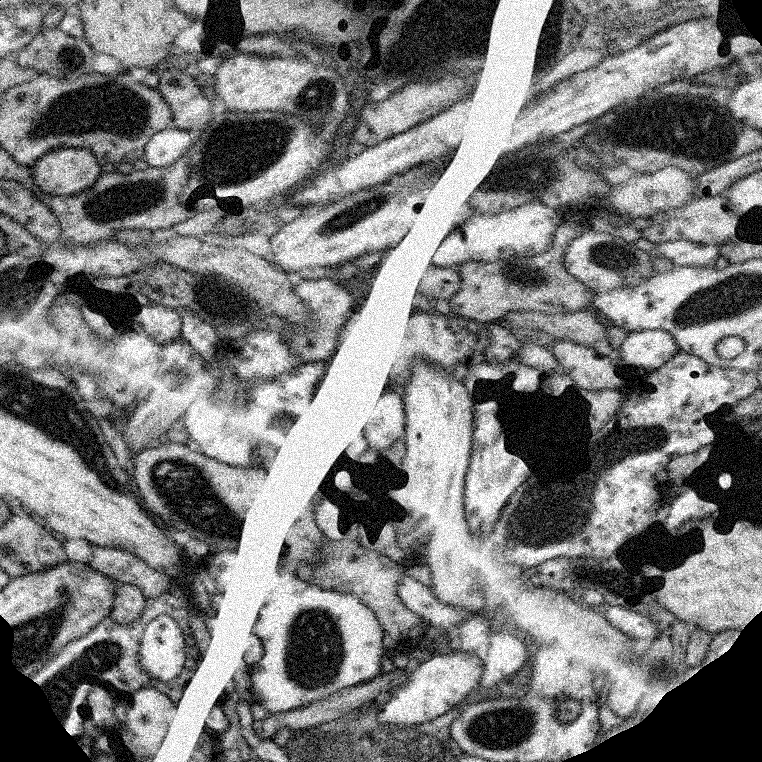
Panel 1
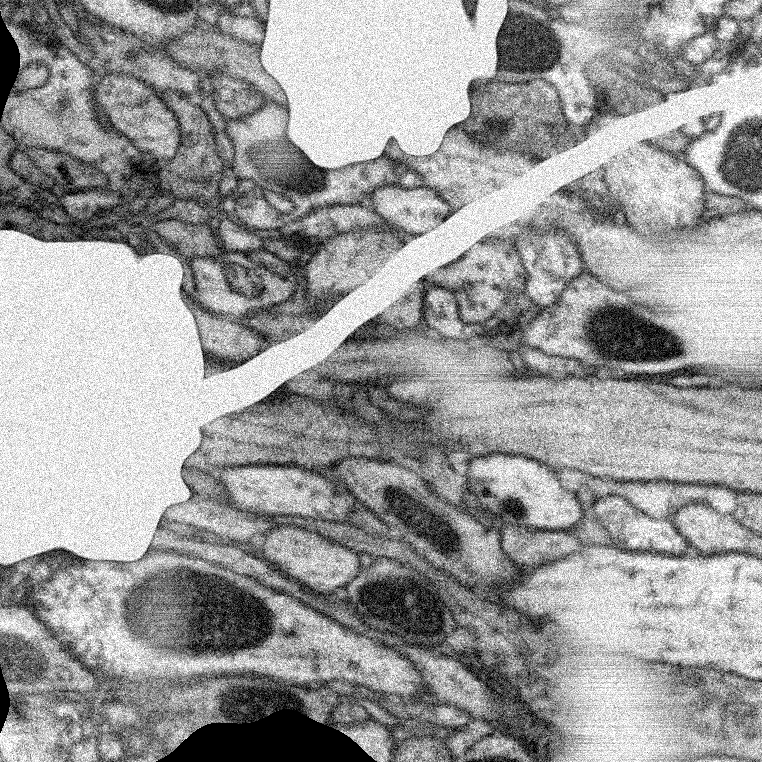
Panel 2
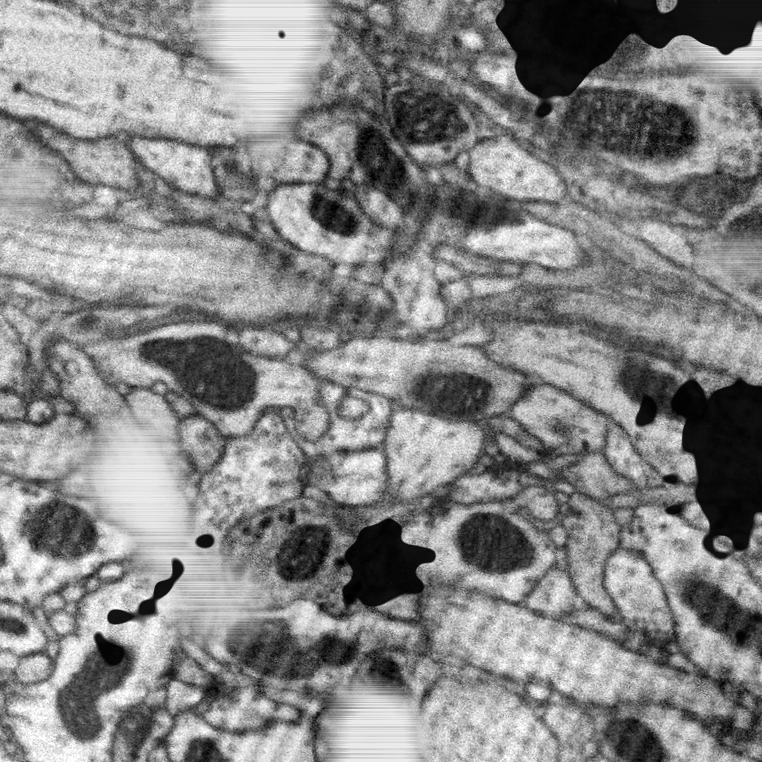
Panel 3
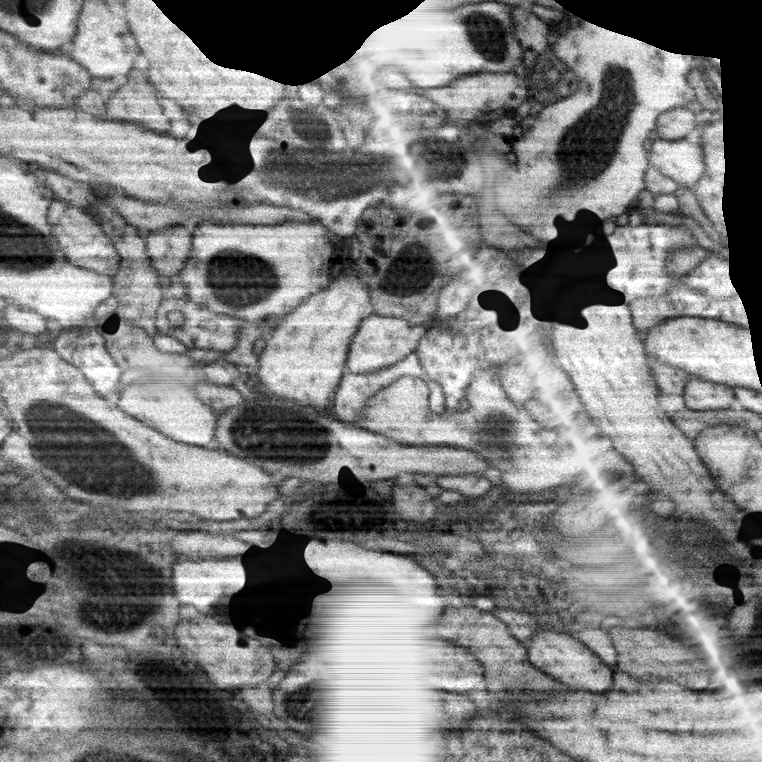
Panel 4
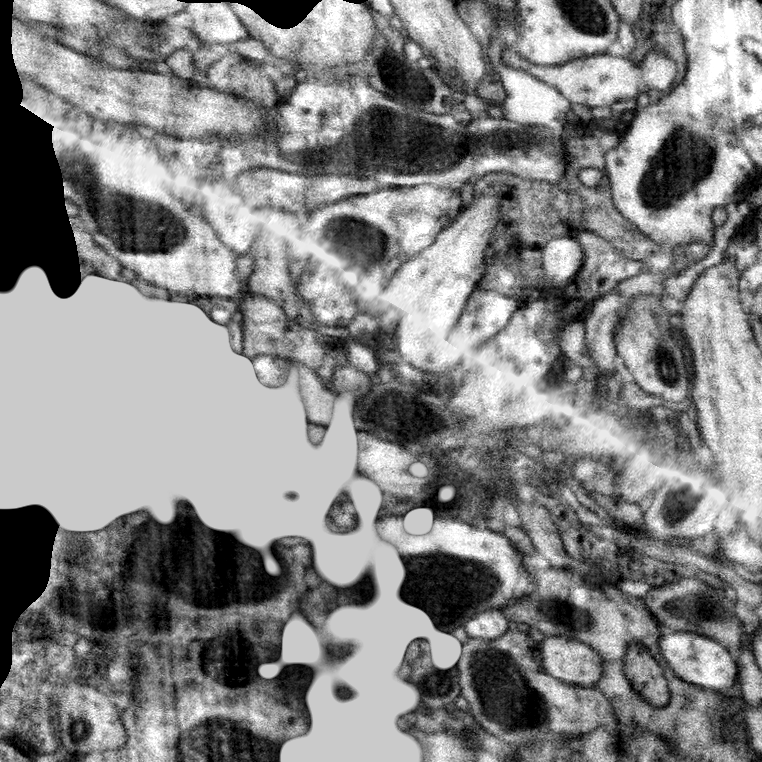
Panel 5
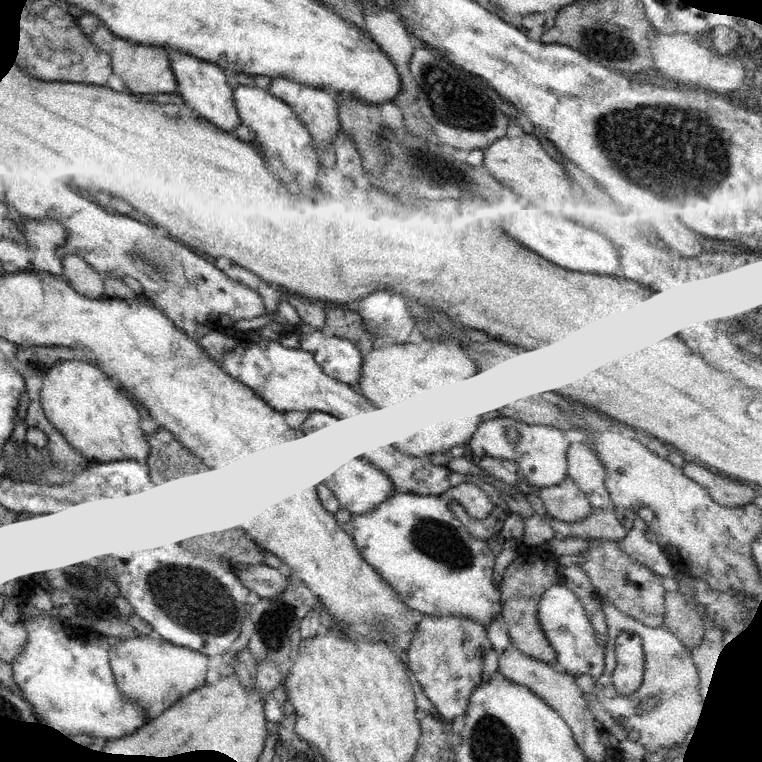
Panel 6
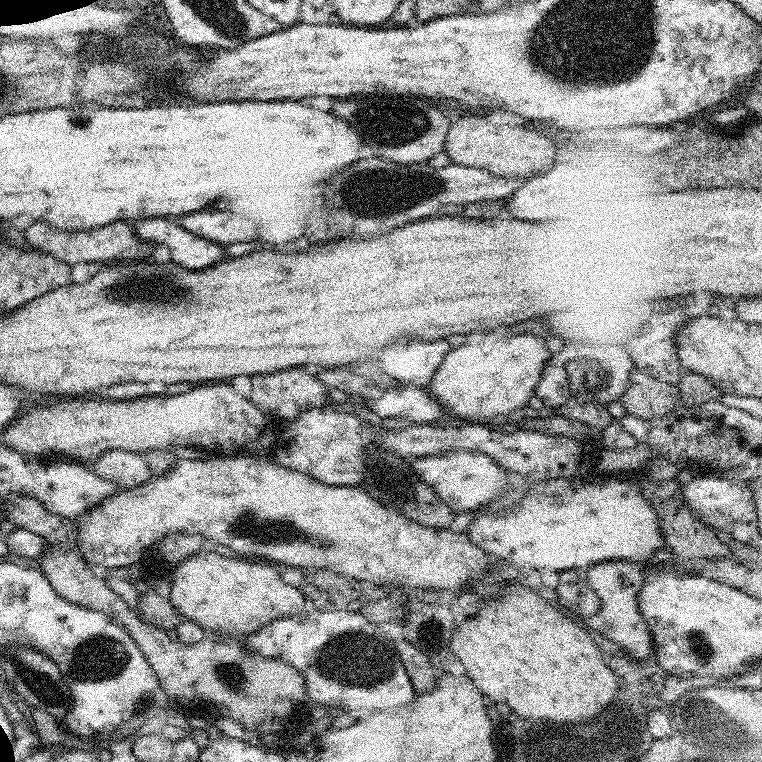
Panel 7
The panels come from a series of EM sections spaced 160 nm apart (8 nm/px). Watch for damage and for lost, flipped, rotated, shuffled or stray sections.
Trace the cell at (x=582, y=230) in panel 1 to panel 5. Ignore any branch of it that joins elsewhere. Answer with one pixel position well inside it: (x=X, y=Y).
(x=268, y=331)

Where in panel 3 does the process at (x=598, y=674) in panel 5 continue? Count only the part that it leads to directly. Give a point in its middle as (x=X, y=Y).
(x=284, y=158)

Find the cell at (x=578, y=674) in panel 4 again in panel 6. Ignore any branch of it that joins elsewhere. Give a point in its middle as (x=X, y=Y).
(x=202, y=85)

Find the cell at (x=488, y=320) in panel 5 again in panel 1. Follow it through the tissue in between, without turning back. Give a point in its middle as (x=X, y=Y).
(x=382, y=423)

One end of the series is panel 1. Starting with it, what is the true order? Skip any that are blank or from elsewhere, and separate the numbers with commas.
1, 5, 4, 3, 2, 6, 7

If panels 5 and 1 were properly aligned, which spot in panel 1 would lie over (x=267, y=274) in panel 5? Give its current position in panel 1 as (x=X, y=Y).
(x=598, y=328)

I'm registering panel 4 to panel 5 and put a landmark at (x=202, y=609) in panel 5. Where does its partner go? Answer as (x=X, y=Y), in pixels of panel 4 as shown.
(x=86, y=634)

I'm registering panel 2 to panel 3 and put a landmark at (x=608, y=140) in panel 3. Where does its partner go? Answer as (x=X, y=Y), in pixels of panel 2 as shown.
(x=232, y=598)

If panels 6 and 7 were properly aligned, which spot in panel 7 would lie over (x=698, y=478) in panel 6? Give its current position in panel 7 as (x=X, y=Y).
(x=744, y=315)

